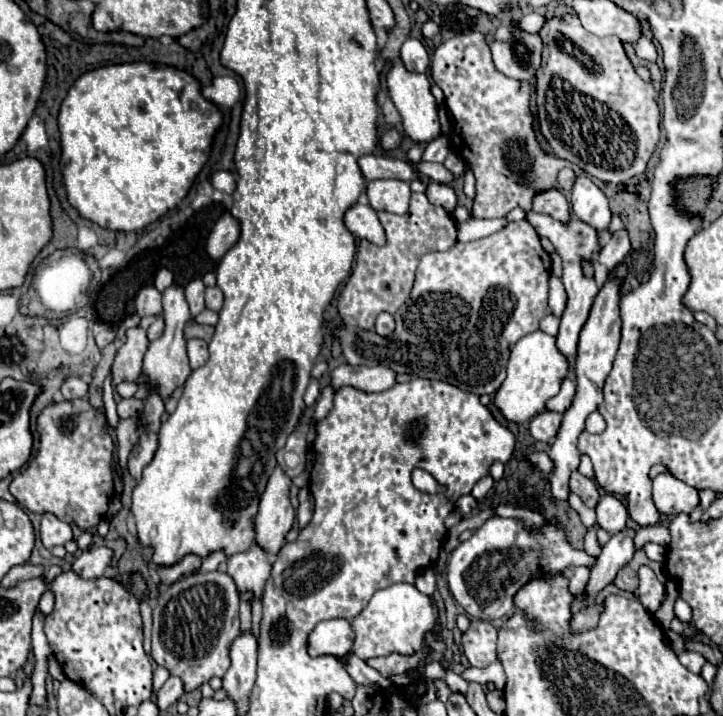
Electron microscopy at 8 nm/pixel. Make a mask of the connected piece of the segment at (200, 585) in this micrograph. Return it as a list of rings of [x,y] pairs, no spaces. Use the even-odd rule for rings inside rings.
[[[206,572],[206,574],[192,574],[184,580],[174,582],[156,600],[152,610],[152,660],[158,666],[164,666],[170,674],[176,674],[184,682],[184,690],[192,692],[198,690],[204,682],[218,676],[222,678],[230,666],[230,646],[240,634],[240,620],[238,620],[238,606],[240,596],[236,590],[234,580],[226,572]]]

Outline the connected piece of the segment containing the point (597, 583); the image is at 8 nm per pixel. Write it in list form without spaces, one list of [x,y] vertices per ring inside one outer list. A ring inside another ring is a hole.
[[[624,528],[610,536],[610,540],[604,544],[600,556],[596,558],[596,564],[590,568],[590,580],[584,590],[586,600],[594,600],[600,590],[604,590],[608,584],[612,584],[614,576],[622,566],[626,566],[634,556],[634,530]]]

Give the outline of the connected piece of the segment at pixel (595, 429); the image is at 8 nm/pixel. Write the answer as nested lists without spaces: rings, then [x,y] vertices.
[[[598,412],[588,414],[588,418],[586,418],[586,430],[588,430],[588,432],[598,434],[598,432],[602,432],[604,428],[606,428],[606,422],[604,422],[604,418],[602,418]]]

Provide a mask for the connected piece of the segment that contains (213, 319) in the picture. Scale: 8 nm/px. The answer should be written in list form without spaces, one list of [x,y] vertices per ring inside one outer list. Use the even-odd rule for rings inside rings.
[[[204,310],[204,312],[200,312],[198,316],[194,316],[192,322],[194,322],[194,324],[204,324],[204,326],[214,326],[214,324],[218,322],[218,314],[212,312],[212,310]]]

